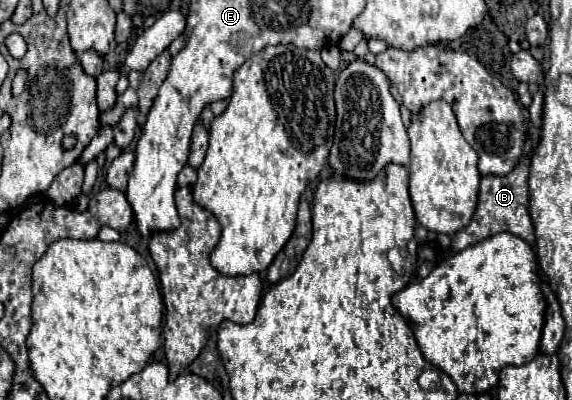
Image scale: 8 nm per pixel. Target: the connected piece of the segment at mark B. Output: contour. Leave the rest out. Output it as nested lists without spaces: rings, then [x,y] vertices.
[[[527,137],[523,149],[520,163],[516,165],[516,169],[504,177],[496,177],[496,175],[484,175],[480,179],[480,193],[478,193],[478,207],[476,213],[472,217],[472,221],[456,231],[452,235],[452,243],[450,243],[450,253],[458,253],[462,249],[466,249],[468,245],[474,245],[476,241],[484,241],[496,233],[512,233],[520,239],[524,239],[526,243],[534,243],[534,223],[530,219],[528,213],[528,203],[530,203],[530,189],[528,189],[529,167],[525,163],[525,158],[530,153],[532,145],[530,138]]]

